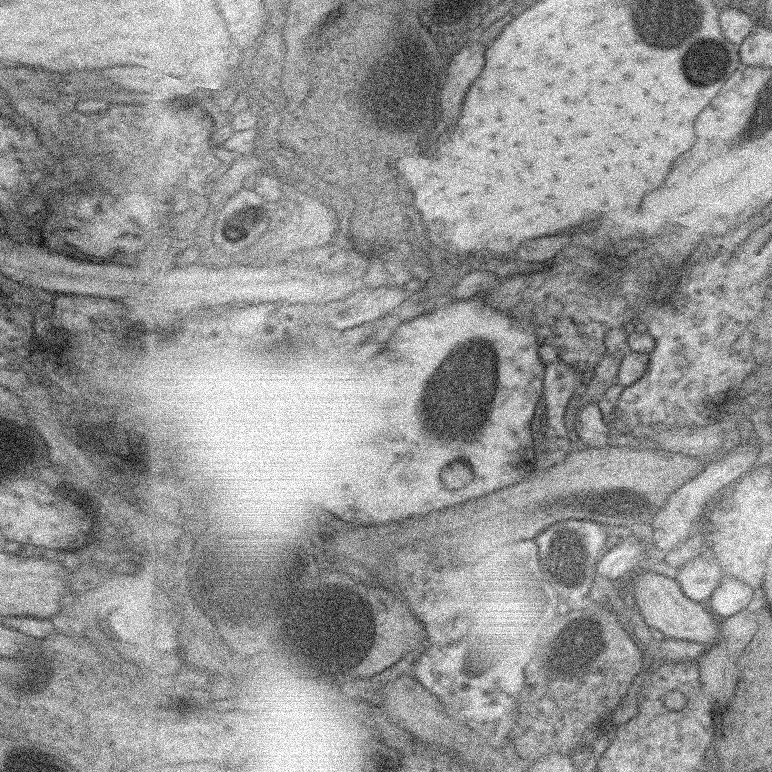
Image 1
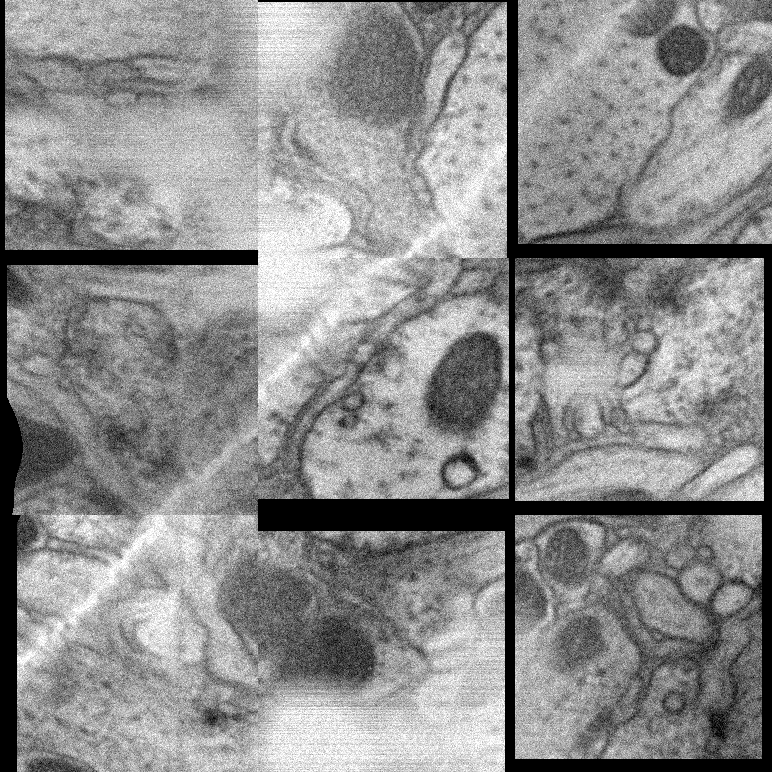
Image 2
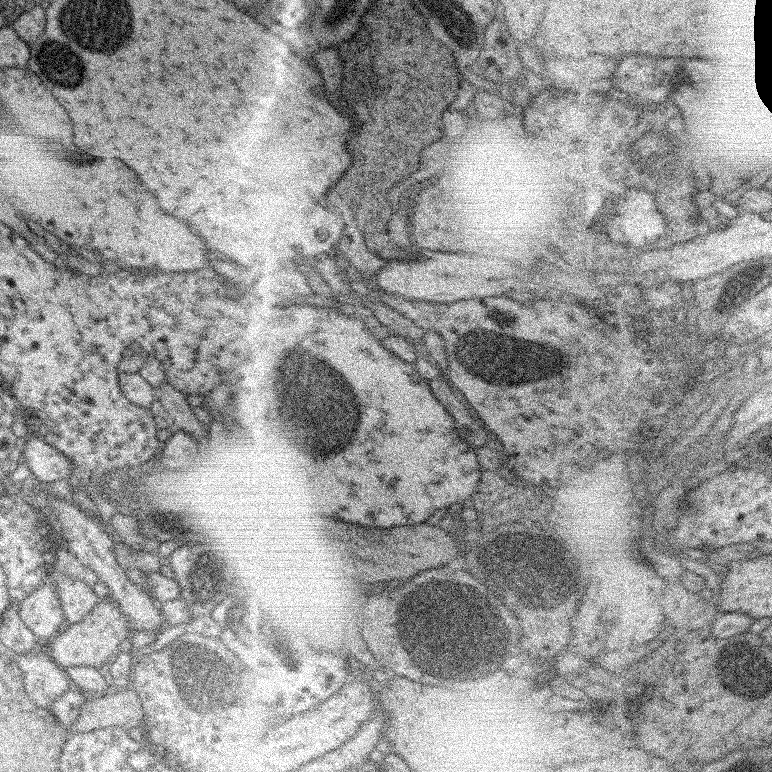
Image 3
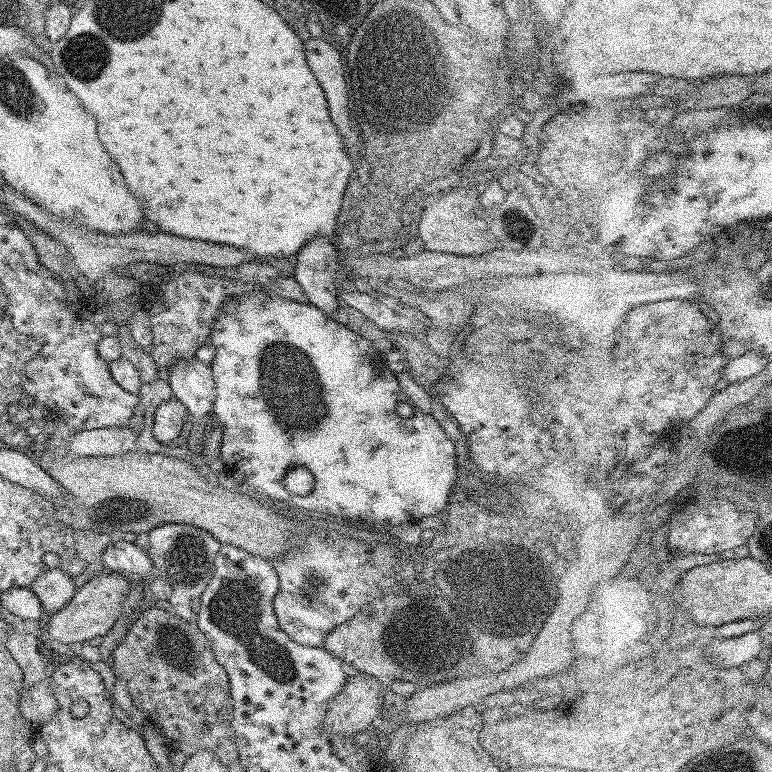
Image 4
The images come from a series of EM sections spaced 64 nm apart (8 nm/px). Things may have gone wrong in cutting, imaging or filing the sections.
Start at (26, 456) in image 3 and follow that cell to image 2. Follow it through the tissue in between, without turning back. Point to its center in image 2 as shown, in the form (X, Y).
(685, 439)

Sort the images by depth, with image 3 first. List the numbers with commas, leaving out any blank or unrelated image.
3, 1, 2, 4

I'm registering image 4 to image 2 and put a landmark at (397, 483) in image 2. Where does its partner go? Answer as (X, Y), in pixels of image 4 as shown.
(360, 491)

